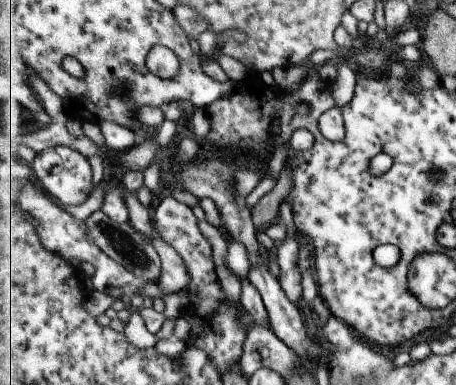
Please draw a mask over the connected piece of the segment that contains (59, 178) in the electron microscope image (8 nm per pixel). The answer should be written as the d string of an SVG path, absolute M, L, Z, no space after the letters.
M54 146L37 153L33 161L36 180L56 200L67 206L79 206L89 200L93 192L94 172L90 160L82 153L66 146Z

